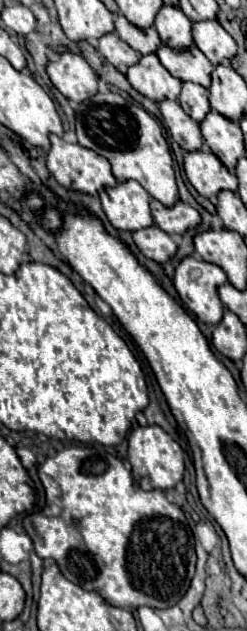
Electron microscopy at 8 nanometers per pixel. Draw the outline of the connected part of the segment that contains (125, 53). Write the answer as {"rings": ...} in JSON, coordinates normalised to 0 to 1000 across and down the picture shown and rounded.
{"rings":[[[474,54],[409,57],[393,63],[393,79],[441,101],[457,101],[490,114],[538,105],[538,98],[563,98],[563,86],[514,67],[498,67]]]}

